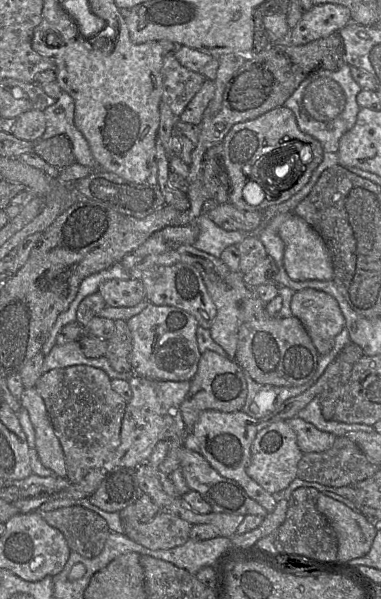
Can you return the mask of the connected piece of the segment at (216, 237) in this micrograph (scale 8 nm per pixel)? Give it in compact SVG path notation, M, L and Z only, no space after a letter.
M202 213L194 223L199 229L199 236L193 246L217 258L220 258L225 248L240 244L249 234L224 230L215 224L207 213Z

